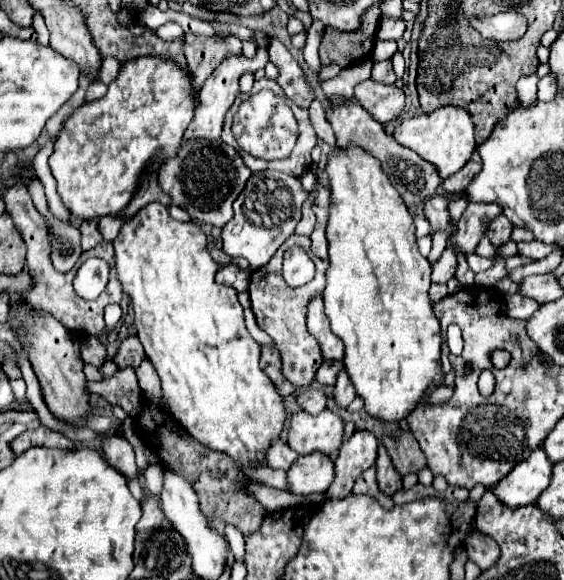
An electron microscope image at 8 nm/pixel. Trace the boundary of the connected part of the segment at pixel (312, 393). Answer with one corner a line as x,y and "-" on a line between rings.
311,387
311,389
301,389
297,395
297,401
307,413
321,413
327,407
327,395
321,387

